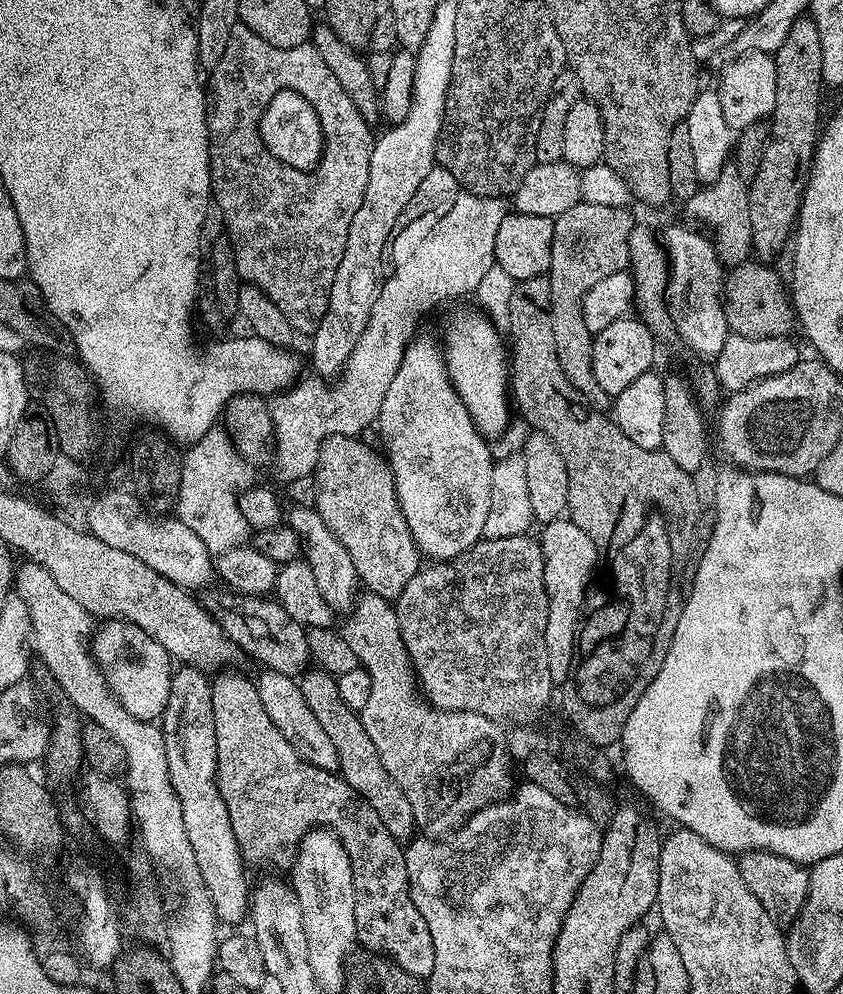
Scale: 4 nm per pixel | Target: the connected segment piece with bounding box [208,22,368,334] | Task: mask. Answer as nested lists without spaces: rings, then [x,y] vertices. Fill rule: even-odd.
[[[237,22],[233,28],[230,30],[229,42],[226,46],[226,50],[223,51],[221,60],[218,61],[216,68],[211,69],[210,76],[212,76],[212,88],[210,84],[210,111],[208,113],[208,153],[210,154],[210,178],[212,179],[212,200],[214,201],[214,207],[220,211],[222,214],[222,218],[224,219],[223,231],[226,233],[227,239],[230,241],[232,248],[236,255],[236,266],[237,266],[237,274],[240,275],[241,281],[245,285],[261,288],[264,291],[265,296],[269,296],[270,299],[274,302],[274,306],[278,306],[278,310],[282,310],[282,314],[286,319],[290,322],[290,326],[297,332],[305,332],[305,334],[311,334],[316,331],[316,328],[322,322],[322,318],[326,314],[326,310],[328,309],[328,299],[330,298],[330,290],[334,286],[334,274],[338,274],[338,262],[342,262],[342,250],[346,250],[346,234],[350,230],[350,222],[354,222],[354,214],[358,214],[358,202],[362,202],[362,190],[366,190],[366,184],[342,184],[342,182],[367,182],[368,175],[364,173],[364,166],[362,166],[362,148],[358,148],[356,146],[356,138],[354,136],[342,136],[342,132],[348,132],[348,130],[344,130],[344,124],[338,124],[338,118],[356,118],[358,115],[358,110],[354,106],[354,102],[350,102],[350,98],[346,94],[346,90],[342,90],[342,86],[338,86],[338,80],[328,80],[328,78],[320,78],[320,92],[318,92],[318,108],[328,108],[328,120],[326,120],[326,130],[330,128],[332,130],[332,162],[328,164],[330,168],[332,168],[332,172],[336,174],[336,184],[306,184],[306,178],[302,178],[302,176],[298,176],[296,172],[292,172],[292,170],[282,170],[280,166],[278,166],[278,162],[274,162],[266,152],[264,152],[264,148],[262,148],[262,144],[260,144],[260,140],[262,140],[262,136],[260,136],[260,122],[262,120],[258,120],[258,116],[260,116],[260,112],[262,112],[262,108],[264,108],[264,104],[266,104],[266,100],[270,98],[270,94],[278,88],[278,84],[280,84],[280,78],[288,78],[288,76],[292,76],[292,66],[304,66],[304,78],[310,78],[310,76],[314,76],[314,74],[310,74],[310,70],[312,70],[312,60],[310,60],[310,56],[312,56],[312,46],[304,45],[298,48],[279,48],[278,46],[270,46],[270,42],[262,42],[262,38],[258,38],[258,34],[254,34],[254,30],[250,30],[246,25]]]

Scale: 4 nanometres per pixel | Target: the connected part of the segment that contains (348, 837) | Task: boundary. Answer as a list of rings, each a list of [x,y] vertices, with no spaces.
[[[220,670],[211,677],[213,714],[214,714],[214,731],[217,734],[217,784],[218,790],[221,792],[222,798],[225,800],[226,809],[229,811],[230,824],[233,826],[234,836],[240,844],[241,854],[249,865],[252,864],[277,864],[278,867],[287,869],[290,864],[290,854],[295,853],[301,833],[296,832],[296,804],[304,811],[304,816],[308,822],[323,822],[327,827],[331,828],[339,840],[344,843],[346,854],[350,858],[350,866],[352,867],[352,877],[354,878],[354,894],[356,901],[354,902],[354,918],[356,919],[356,938],[361,945],[365,944],[372,954],[383,954],[385,957],[391,958],[399,968],[406,970],[411,976],[417,978],[427,978],[434,970],[434,942],[430,938],[430,926],[426,926],[426,918],[422,918],[422,914],[418,914],[418,910],[412,905],[412,900],[408,897],[408,879],[406,878],[406,862],[404,861],[404,848],[401,841],[395,840],[390,834],[390,830],[386,830],[386,826],[382,826],[382,818],[378,818],[378,814],[374,814],[374,810],[369,804],[346,783],[343,776],[335,772],[327,772],[318,766],[310,766],[310,762],[303,760],[294,750],[294,746],[290,746],[286,742],[286,738],[282,738],[282,734],[278,730],[278,726],[274,726],[274,722],[270,722],[270,714],[266,714],[266,710],[262,707],[262,698],[258,698],[258,690],[255,683],[250,679],[247,680],[240,672],[232,672],[236,670]]]

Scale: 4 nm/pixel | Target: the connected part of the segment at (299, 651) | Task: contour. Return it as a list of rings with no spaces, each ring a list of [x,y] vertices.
[[[248,598],[237,608],[228,608],[219,613],[220,629],[236,643],[246,656],[253,656],[267,671],[286,674],[296,678],[309,667],[312,655],[308,645],[308,634],[303,624],[299,624],[275,598]]]

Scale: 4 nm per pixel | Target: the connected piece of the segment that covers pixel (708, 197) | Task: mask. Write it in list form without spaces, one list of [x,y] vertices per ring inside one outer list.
[[[735,163],[724,165],[717,180],[710,184],[697,187],[696,193],[686,201],[682,208],[697,225],[708,224],[710,241],[716,251],[716,257],[721,265],[735,266],[745,264],[753,255],[752,235],[750,234],[750,202],[748,201],[748,184],[740,177]]]

